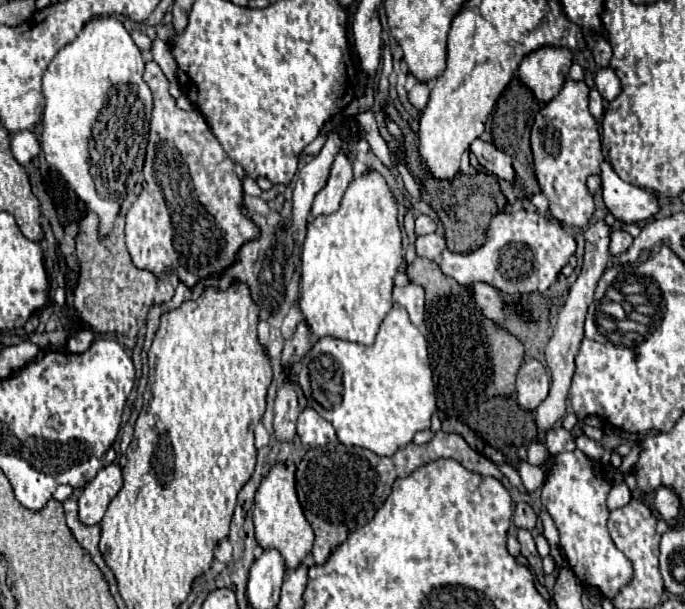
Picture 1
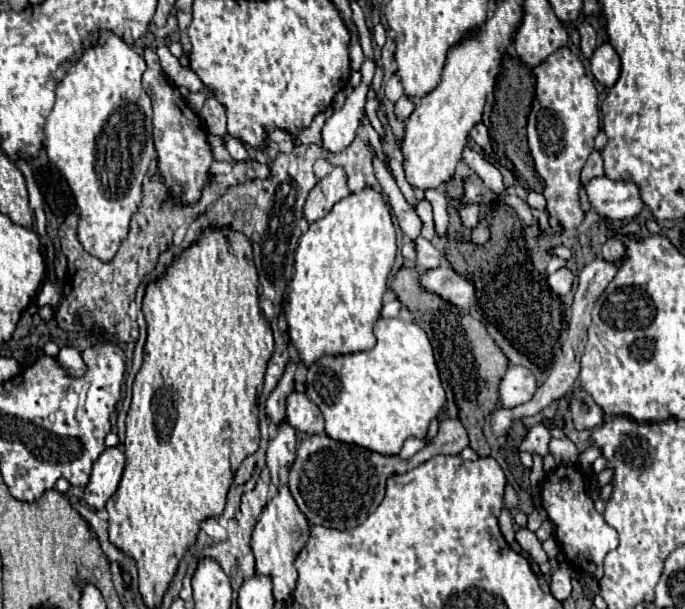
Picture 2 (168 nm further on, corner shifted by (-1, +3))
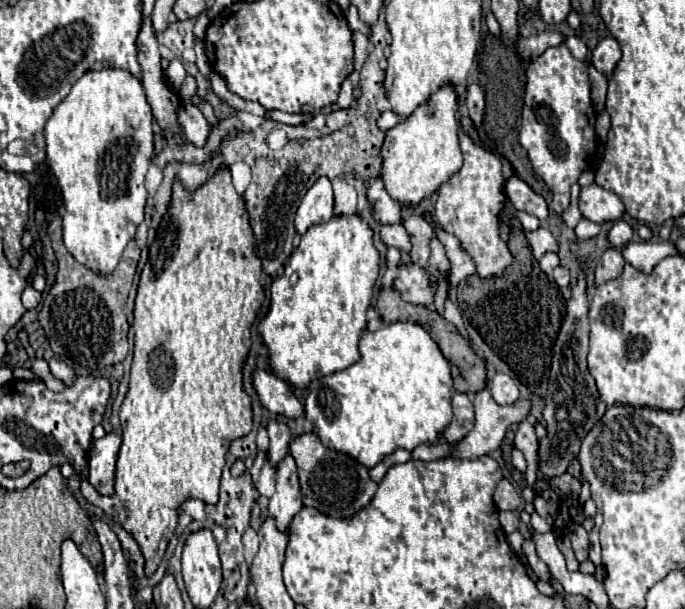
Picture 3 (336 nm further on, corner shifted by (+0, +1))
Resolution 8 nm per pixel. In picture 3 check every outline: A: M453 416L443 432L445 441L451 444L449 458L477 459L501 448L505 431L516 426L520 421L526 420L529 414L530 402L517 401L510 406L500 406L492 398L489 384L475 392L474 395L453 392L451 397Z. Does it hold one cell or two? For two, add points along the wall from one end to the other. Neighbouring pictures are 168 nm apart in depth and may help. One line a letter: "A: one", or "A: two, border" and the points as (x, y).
A: two, border (472, 395), (474, 424), (465, 435), (451, 444)

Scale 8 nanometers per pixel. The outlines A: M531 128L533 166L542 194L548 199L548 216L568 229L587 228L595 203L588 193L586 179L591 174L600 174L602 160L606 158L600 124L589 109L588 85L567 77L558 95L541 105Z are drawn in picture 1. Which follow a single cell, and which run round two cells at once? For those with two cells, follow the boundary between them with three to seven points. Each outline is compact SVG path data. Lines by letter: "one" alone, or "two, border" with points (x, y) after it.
A: one

